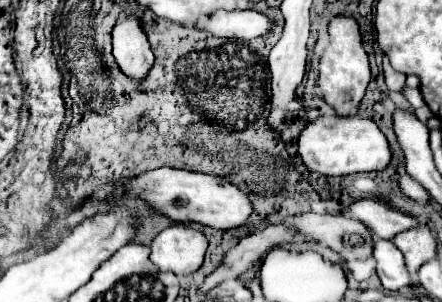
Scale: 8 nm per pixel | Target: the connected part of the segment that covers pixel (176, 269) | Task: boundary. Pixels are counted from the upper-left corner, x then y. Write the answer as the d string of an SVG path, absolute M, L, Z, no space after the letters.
M172 225L158 233L152 243L150 243L150 261L160 269L160 271L172 271L174 275L190 275L196 269L200 269L204 253L208 247L208 239L200 229L194 229L190 225Z

